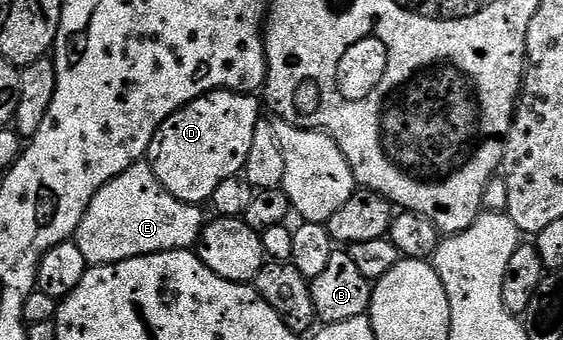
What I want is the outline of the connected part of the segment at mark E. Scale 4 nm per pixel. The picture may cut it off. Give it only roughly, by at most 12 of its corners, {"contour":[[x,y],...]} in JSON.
{"contour":[[148,161],[93,195],[90,267],[196,247],[207,218]]}

